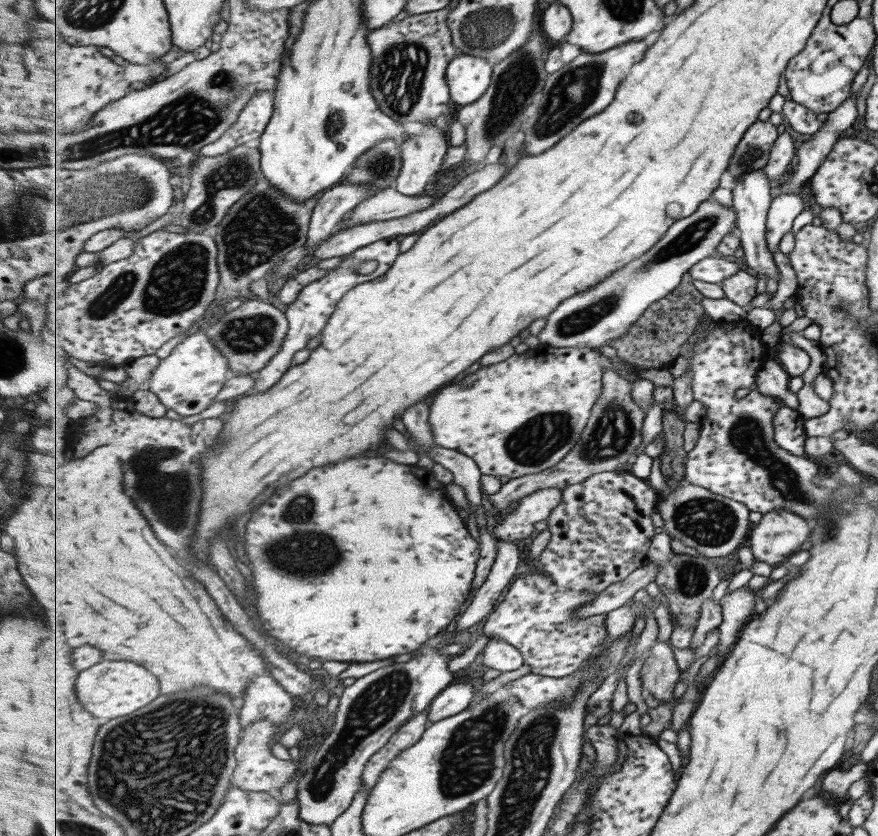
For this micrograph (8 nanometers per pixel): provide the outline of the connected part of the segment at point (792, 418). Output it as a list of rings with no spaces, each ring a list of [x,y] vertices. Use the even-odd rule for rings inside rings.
[[[783,406],[775,416],[775,440],[781,448],[795,456],[806,456],[805,444],[808,440],[806,418],[793,408]]]

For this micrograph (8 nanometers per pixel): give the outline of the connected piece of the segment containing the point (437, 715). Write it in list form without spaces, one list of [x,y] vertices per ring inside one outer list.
[[[457,682],[449,685],[439,696],[436,696],[429,706],[428,726],[435,724],[443,719],[459,714],[469,708],[477,694],[478,686],[471,682]]]

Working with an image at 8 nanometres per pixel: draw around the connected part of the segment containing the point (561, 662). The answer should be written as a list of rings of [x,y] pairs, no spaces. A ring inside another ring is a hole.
[[[540,567],[534,569],[526,577],[517,578],[505,592],[494,611],[483,622],[482,630],[487,636],[497,635],[503,637],[514,649],[524,656],[524,664],[530,666],[533,674],[553,678],[565,678],[576,674],[584,662],[589,659],[593,651],[607,639],[608,614],[595,614],[589,618],[577,618],[577,611],[581,605],[587,605],[595,600],[599,592],[583,592],[583,590],[561,590],[559,584]]]

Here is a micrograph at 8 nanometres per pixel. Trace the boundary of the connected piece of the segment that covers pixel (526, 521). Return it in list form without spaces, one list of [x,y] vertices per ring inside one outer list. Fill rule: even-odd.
[[[543,488],[518,500],[517,507],[509,512],[500,524],[489,530],[497,540],[509,542],[529,541],[537,522],[547,521],[553,510],[561,504],[564,489]]]

